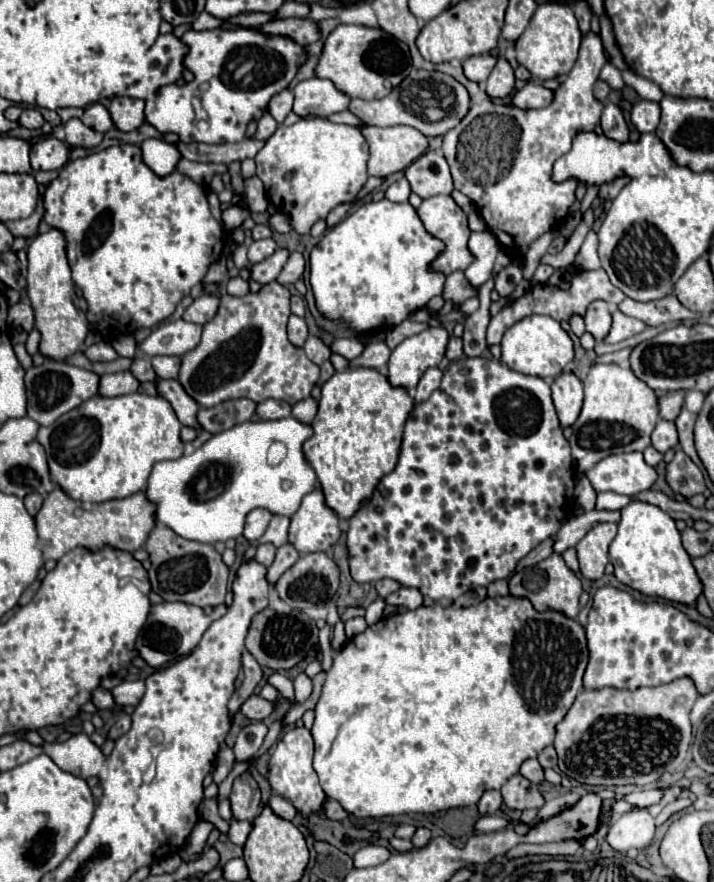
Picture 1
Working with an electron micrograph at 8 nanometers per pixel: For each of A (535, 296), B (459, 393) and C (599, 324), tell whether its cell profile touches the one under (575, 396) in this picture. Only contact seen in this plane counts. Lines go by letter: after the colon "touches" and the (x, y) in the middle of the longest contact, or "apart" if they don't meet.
A: apart
B: touches (554, 406)
C: apart

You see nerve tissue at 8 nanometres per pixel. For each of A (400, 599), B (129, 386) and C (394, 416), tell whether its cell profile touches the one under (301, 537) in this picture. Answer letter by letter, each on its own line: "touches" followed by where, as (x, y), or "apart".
A: apart
B: apart
C: touches (327, 503)

